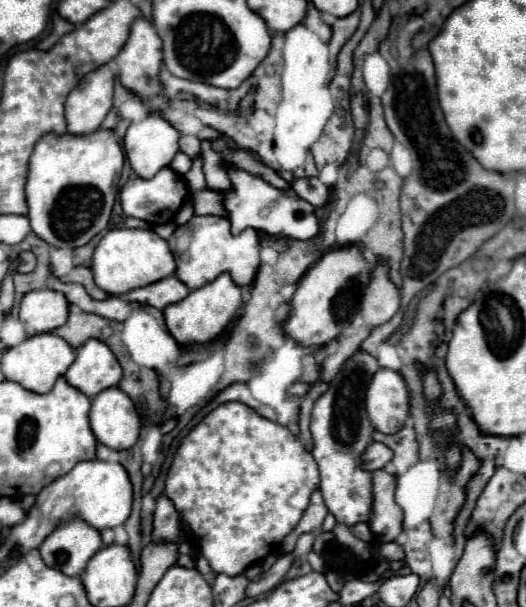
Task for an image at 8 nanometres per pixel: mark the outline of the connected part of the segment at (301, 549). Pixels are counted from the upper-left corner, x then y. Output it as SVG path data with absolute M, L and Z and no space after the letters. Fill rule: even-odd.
M310 531L310 533L304 533L304 535L300 535L300 539L298 539L298 545L296 545L296 549L292 551L292 555L294 555L294 557L302 557L302 555L306 555L306 553L312 549L314 537L316 537L316 531Z

